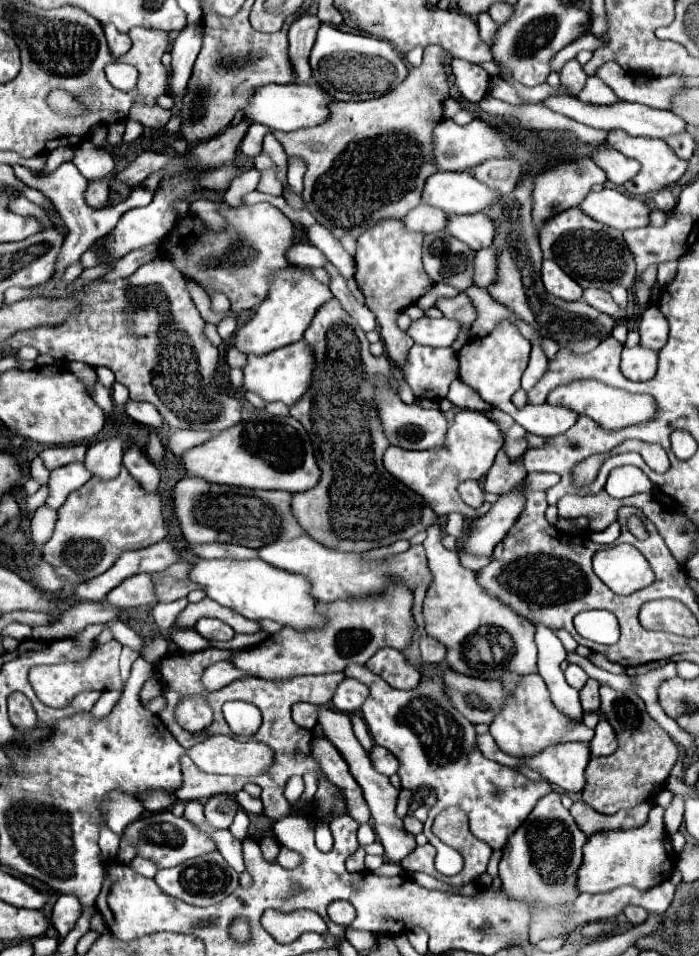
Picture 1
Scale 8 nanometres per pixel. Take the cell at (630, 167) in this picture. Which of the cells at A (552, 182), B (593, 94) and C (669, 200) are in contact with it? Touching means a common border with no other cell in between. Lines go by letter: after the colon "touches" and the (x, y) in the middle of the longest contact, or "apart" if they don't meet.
A: touches (600, 168)
B: apart
C: apart

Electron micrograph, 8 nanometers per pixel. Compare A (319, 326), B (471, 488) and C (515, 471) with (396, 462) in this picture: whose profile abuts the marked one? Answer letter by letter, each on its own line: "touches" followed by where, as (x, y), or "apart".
A: touches (406, 484)
B: touches (461, 497)
C: touches (493, 461)

